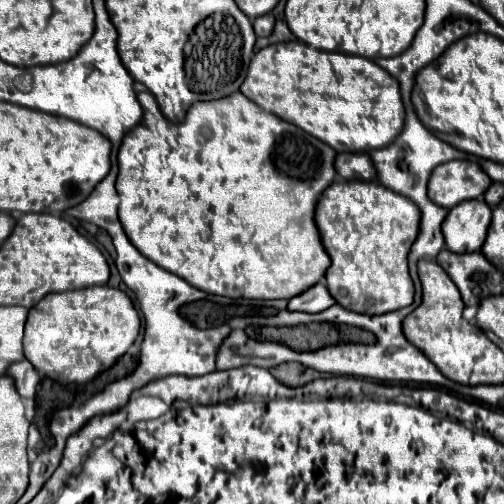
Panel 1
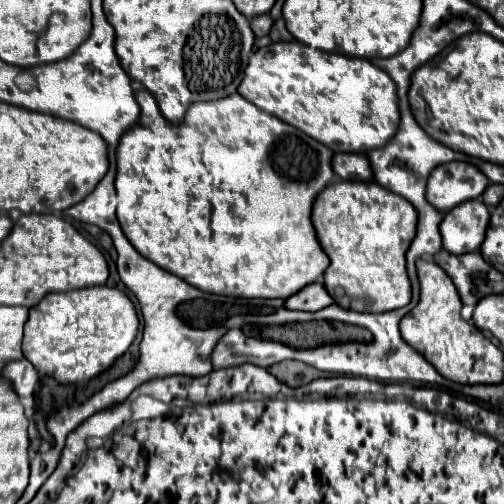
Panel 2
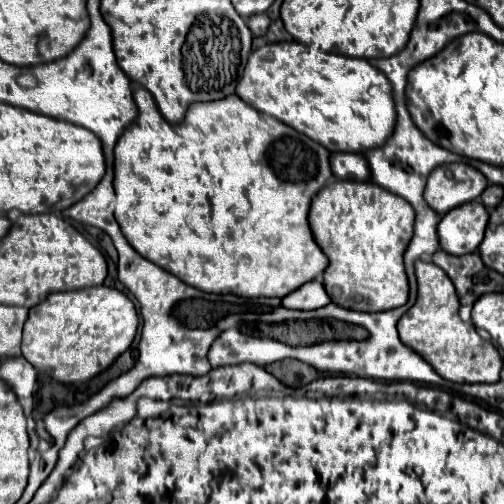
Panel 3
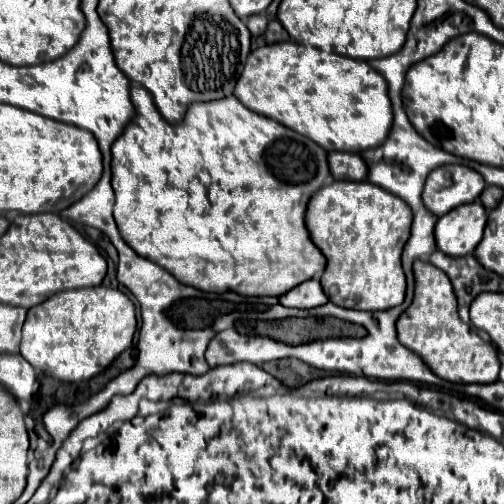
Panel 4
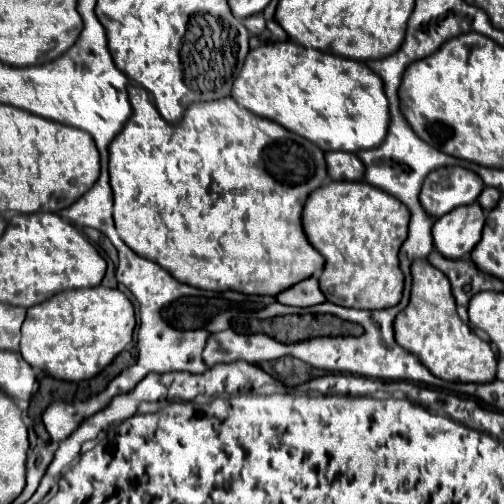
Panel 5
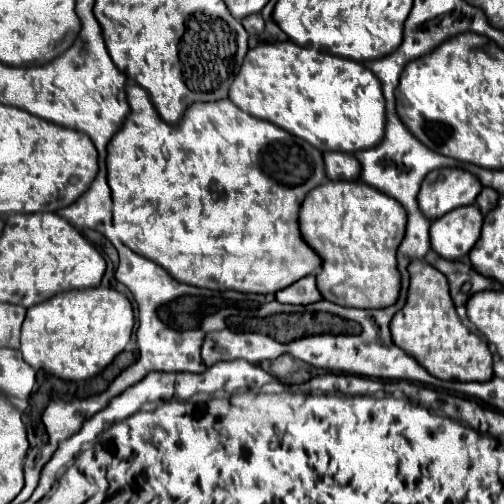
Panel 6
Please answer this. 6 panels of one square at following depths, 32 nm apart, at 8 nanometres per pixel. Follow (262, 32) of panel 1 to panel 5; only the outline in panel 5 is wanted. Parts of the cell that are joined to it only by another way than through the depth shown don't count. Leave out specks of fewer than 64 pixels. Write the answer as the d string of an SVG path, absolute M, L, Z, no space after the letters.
M252 14L252 16L244 18L242 22L244 22L244 26L248 28L248 32L250 32L250 34L256 34L256 36L258 36L258 34L264 30L264 26L266 26L262 14Z

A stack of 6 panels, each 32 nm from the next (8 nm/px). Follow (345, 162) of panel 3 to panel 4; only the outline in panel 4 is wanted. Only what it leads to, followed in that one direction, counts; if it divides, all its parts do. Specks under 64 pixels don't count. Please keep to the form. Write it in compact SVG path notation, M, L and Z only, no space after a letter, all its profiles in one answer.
M330 152L328 166L334 180L364 180L368 172L360 154L352 152Z

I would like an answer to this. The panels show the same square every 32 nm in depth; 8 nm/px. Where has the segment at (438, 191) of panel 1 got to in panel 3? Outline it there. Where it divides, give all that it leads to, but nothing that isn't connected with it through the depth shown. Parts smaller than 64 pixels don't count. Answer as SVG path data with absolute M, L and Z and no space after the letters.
M446 164L432 170L426 182L424 200L436 214L472 202L488 186L486 178L468 164Z

